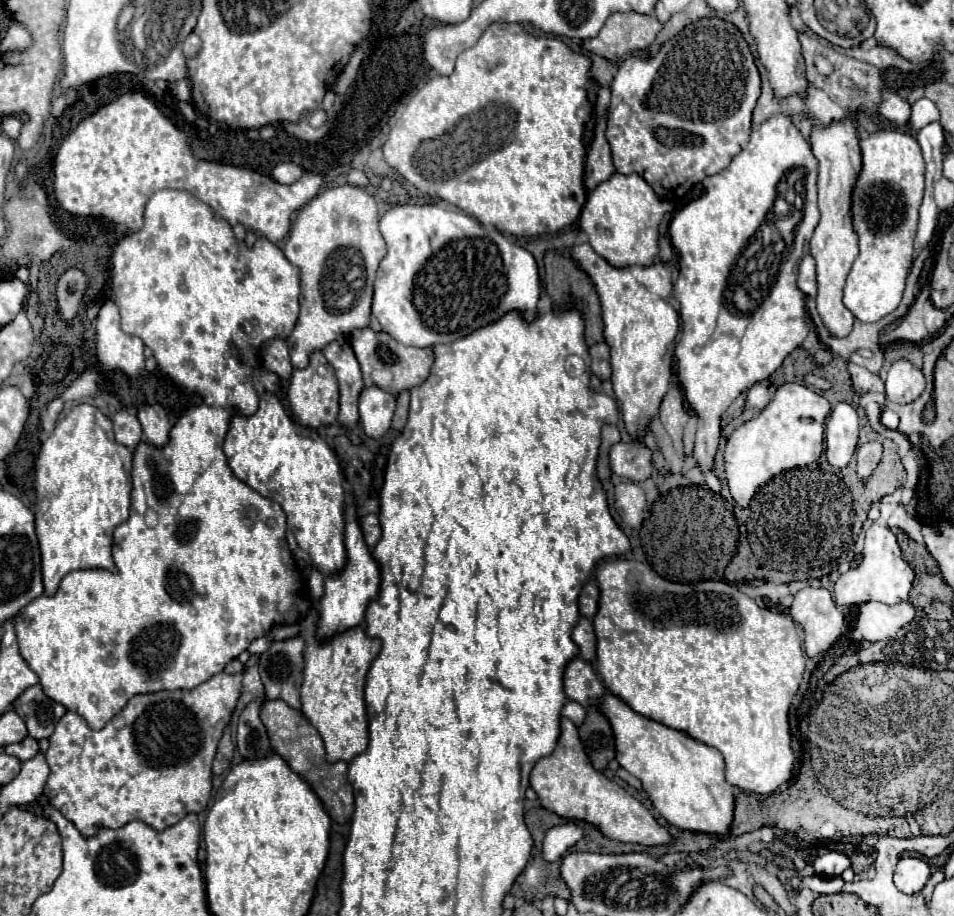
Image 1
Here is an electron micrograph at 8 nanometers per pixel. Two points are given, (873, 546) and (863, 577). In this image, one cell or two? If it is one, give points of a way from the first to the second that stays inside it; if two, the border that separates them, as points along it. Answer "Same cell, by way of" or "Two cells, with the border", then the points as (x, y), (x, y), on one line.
Same cell, by way of (877, 561)

